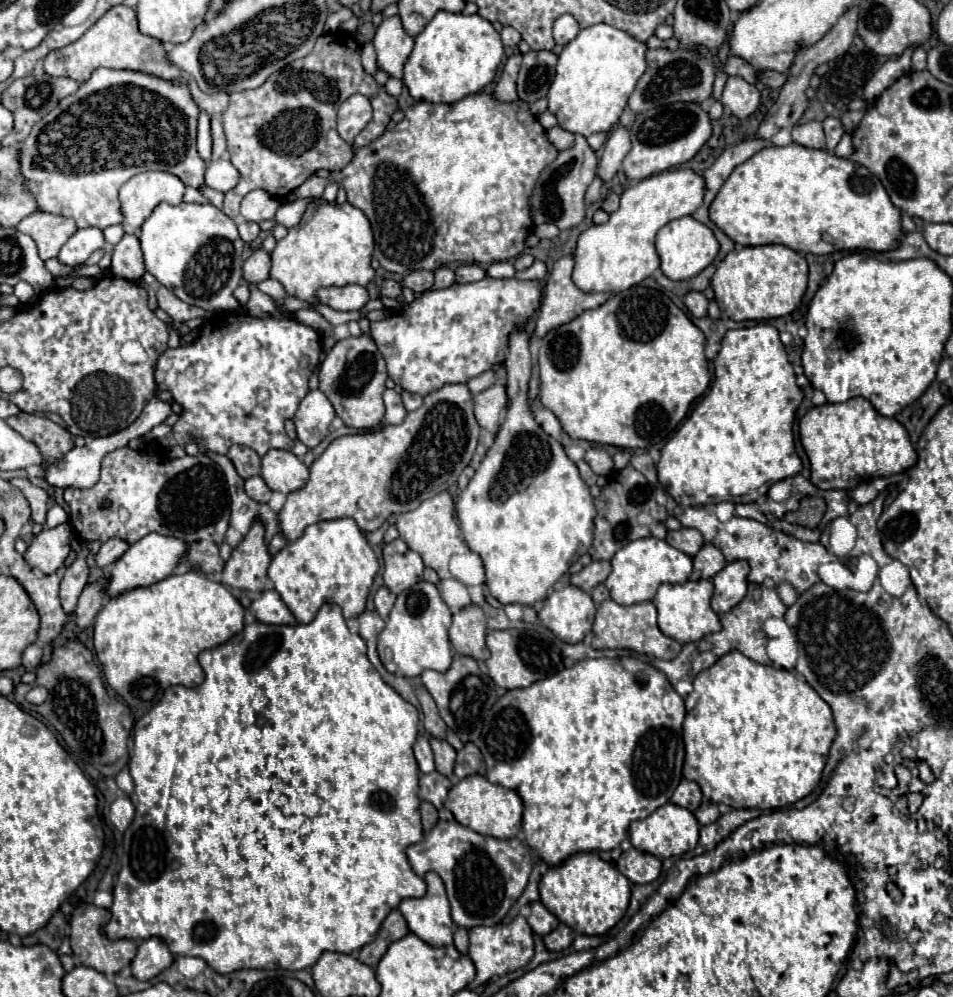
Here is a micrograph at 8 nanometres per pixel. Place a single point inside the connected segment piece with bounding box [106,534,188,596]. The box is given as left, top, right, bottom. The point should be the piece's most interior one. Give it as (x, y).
(153, 558)

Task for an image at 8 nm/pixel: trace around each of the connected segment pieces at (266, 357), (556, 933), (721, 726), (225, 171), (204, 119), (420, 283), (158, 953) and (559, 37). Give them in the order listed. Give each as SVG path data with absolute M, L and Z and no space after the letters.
M246 312L216 314L208 318L200 330L200 336L186 346L168 348L156 366L156 382L162 390L170 390L174 400L182 406L180 420L174 424L172 438L184 446L190 440L212 450L226 454L232 444L244 444L264 456L272 448L292 450L294 442L286 436L284 424L294 418L300 400L308 392L308 378L312 376L318 356L322 352L322 340L316 330L294 318L256 318Z
M560 924L556 930L552 930L552 934L546 934L546 936L544 936L544 944L546 944L548 950L558 952L558 950L568 948L568 946L572 944L574 936L576 936L576 934L574 934L574 930L572 930L570 926Z
M734 650L708 670L702 670L694 678L694 690L686 698L684 778L694 780L702 788L702 794L716 804L758 810L784 808L818 786L834 736L836 728L830 706L804 678L784 668L758 664Z
M220 158L220 160L208 164L206 186L220 190L220 192L228 192L238 184L238 180L240 180L240 172L232 166L230 160Z
M200 112L198 118L198 154L204 160L210 160L212 154L212 132L210 132L210 114Z
M430 270L410 272L410 274L404 278L404 282L402 282L402 286L410 288L410 290L416 292L416 294L422 294L422 292L430 290L432 284L434 284L434 274L432 274Z
M152 936L148 940L142 940L134 960L130 962L130 968L138 980L150 980L164 968L168 968L172 962L174 956L170 954L168 946L160 938Z
M562 14L554 22L554 40L562 46L568 44L570 40L574 40L578 32L580 32L580 26L578 26L576 18L572 18L572 14Z

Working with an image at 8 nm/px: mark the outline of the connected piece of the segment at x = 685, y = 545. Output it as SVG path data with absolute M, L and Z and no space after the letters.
M680 528L680 530L670 530L666 536L666 542L678 550L682 550L688 556L694 556L700 546L704 544L702 534L694 528Z

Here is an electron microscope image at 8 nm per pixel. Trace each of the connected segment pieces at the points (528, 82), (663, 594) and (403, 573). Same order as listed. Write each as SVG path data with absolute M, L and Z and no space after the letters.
M550 50L526 52L518 74L518 96L526 102L536 102L546 96L556 76L556 54Z
M696 580L696 582L684 582L684 584L662 584L658 588L658 594L654 598L654 606L658 608L658 626L660 630L686 644L686 642L694 642L700 640L702 636L710 634L710 632L718 632L722 630L722 624L718 620L718 614L712 610L710 606L710 598L712 598L712 580Z
M392 540L390 544L384 544L382 558L384 558L382 578L384 586L390 592L400 594L420 580L424 570L422 558L406 542Z

